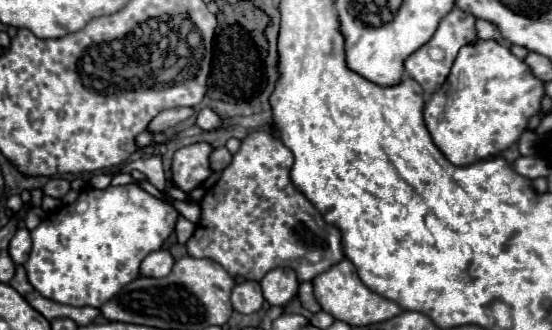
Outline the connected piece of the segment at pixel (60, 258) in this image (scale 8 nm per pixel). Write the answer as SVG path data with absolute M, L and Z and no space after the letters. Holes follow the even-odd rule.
M138 183L106 189L86 189L76 203L66 205L66 209L60 209L52 217L44 219L32 231L32 251L24 265L28 281L32 283L32 287L36 287L36 291L40 291L40 295L56 303L74 307L102 307L124 285L138 277L142 259L164 245L164 241L174 231L176 219L178 211L172 205L146 193L142 187L138 187ZM80 203L84 203L84 213L78 211Z

